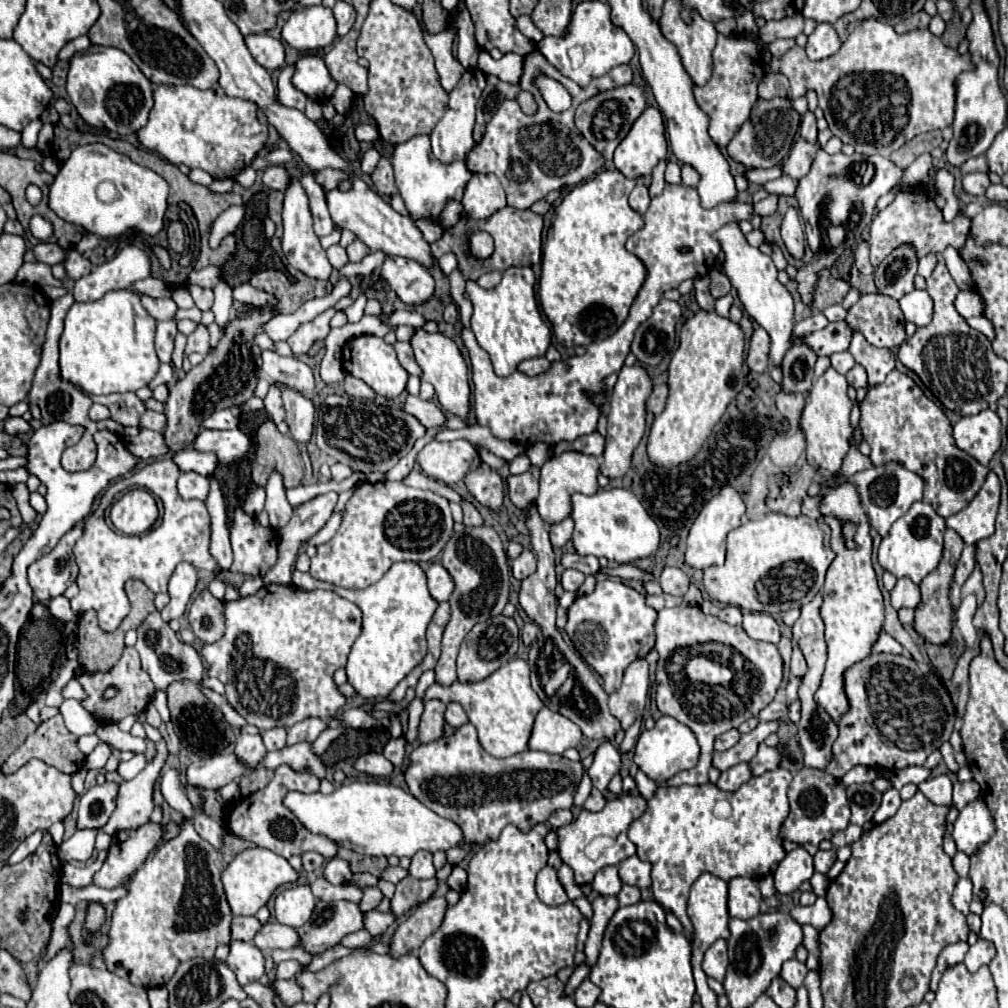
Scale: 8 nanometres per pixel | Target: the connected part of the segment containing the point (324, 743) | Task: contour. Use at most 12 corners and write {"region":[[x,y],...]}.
{"region":[[345,727],[325,729],[313,745],[313,753],[323,755]]}

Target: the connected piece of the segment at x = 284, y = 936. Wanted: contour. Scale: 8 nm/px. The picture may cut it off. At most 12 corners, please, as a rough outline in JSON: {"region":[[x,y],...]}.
{"region":[[265,923],[255,945],[269,953],[301,945],[295,929]]}

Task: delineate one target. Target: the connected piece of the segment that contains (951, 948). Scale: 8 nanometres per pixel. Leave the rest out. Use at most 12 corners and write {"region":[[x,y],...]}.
{"region":[[953,943],[941,951],[931,977],[937,989],[945,969],[963,961],[967,943]]}

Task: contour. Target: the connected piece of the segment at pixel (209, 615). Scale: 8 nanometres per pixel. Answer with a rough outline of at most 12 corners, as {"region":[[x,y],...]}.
{"region":[[203,589],[191,603],[193,633],[213,643],[225,633],[223,601]]}

